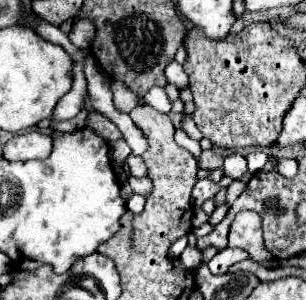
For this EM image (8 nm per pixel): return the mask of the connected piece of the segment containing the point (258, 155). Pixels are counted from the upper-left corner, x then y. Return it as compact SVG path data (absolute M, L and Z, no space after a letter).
M257 151L250 153L246 159L249 172L256 173L265 165L268 156L262 151Z

